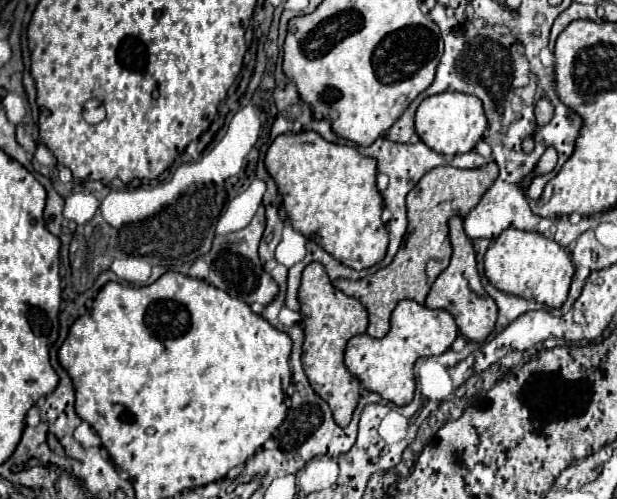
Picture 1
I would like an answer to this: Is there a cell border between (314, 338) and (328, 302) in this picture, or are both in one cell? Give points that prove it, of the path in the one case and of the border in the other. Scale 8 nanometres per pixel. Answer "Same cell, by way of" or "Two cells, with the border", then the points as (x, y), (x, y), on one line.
Same cell, by way of (324, 306)

